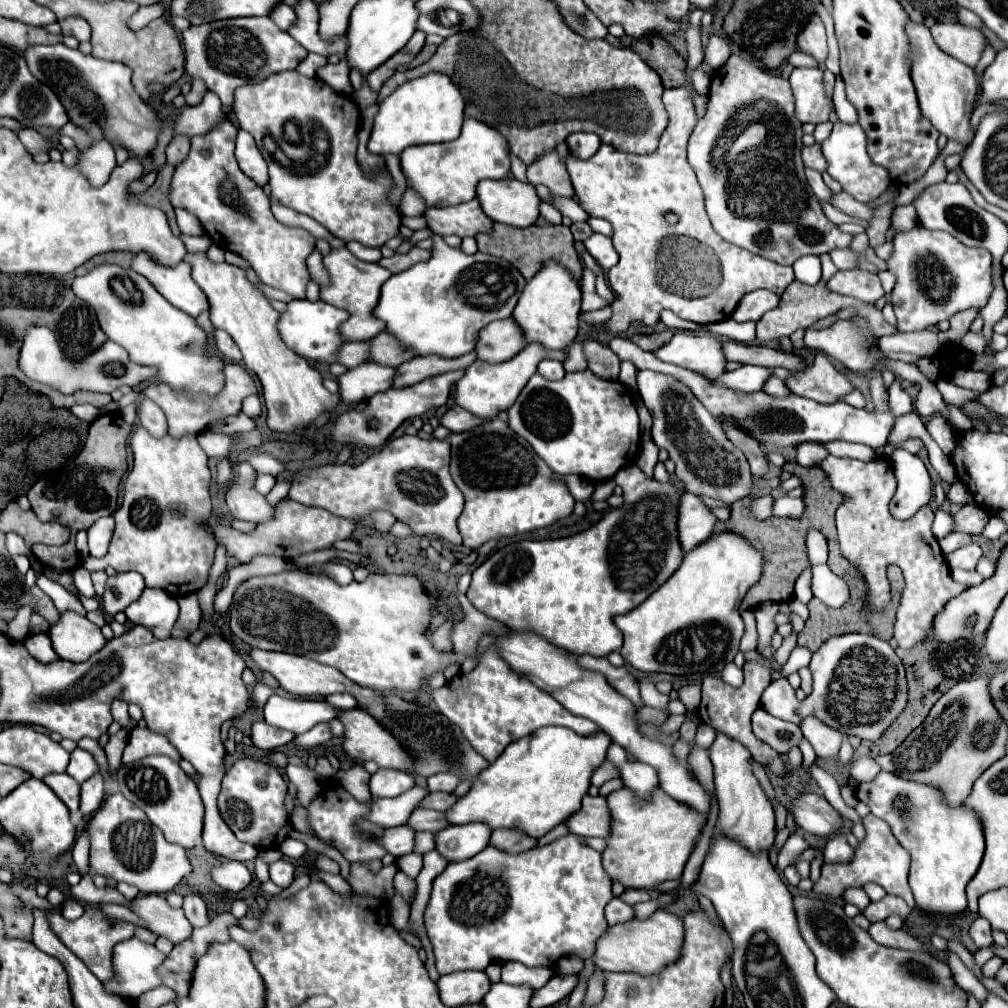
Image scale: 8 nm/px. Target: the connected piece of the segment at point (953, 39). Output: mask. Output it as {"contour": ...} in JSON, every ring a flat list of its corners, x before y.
{"contour":[[937,22,930,28,930,34,942,52,954,56,956,60,972,68,978,64,980,54,986,46,986,40,980,30,958,22]]}

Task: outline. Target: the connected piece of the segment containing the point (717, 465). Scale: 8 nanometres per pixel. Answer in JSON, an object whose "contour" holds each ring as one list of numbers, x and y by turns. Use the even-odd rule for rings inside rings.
{"contour":[[642,370,638,372,638,390,654,418,652,438,658,448,668,450,676,464,676,478,684,484,686,492,718,498,728,504,752,492,752,472,746,456,728,440,722,426,686,384,668,374]]}

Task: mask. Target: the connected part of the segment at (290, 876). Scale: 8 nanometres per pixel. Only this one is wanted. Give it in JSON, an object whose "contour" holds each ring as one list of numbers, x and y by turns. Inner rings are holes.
{"contour":[[278,860,270,864,270,880,280,888,288,888,294,880,294,866,286,860]]}

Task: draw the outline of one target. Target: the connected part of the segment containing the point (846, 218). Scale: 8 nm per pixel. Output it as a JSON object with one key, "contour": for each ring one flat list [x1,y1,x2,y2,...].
{"contour":[[827,202,820,203,826,217,837,226,844,223,850,223,854,220,849,215,844,214,843,212,840,212,838,209,834,208,830,203]]}

